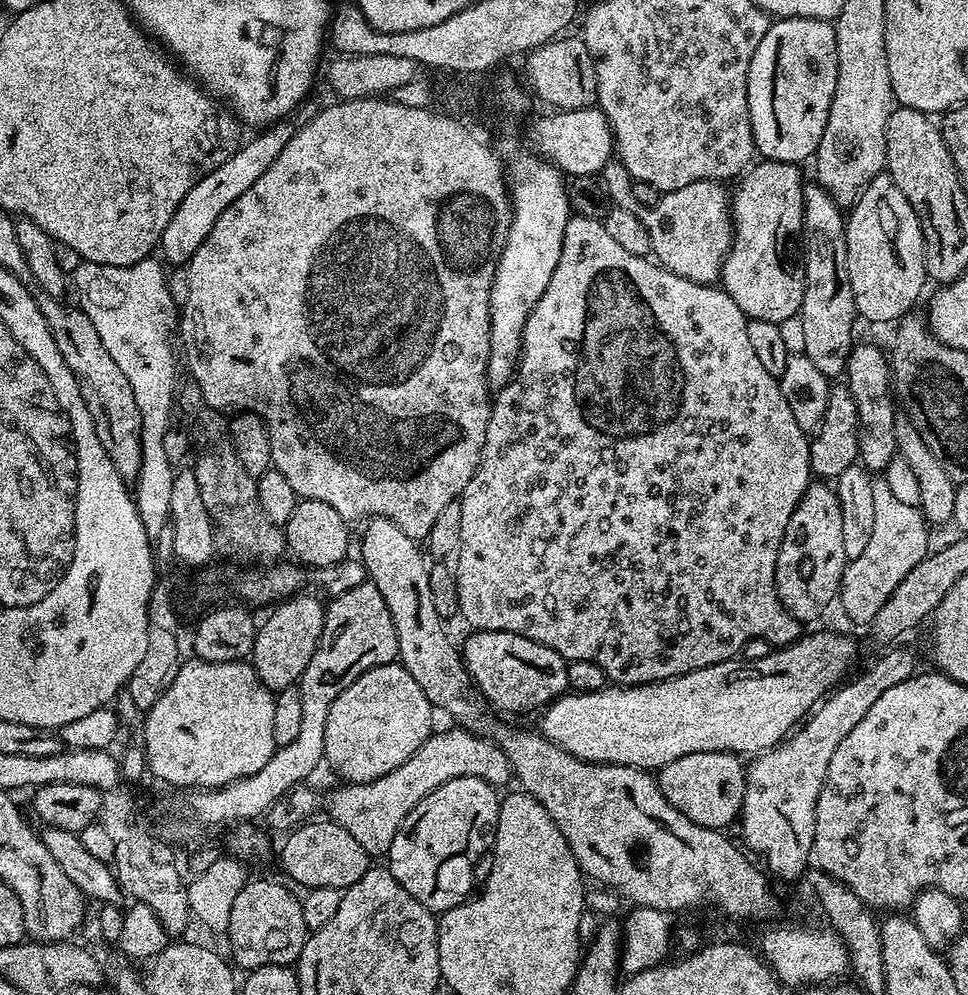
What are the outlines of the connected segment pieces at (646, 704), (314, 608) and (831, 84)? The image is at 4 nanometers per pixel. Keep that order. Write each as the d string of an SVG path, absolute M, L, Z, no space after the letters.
M812 632L801 635L793 644L785 644L771 650L764 658L733 658L723 660L717 664L711 664L705 668L699 668L693 672L687 672L681 676L675 676L670 680L660 680L656 684L633 684L631 686L605 686L598 692L572 692L552 701L543 709L544 717L538 725L539 731L548 740L553 740L562 750L566 750L579 760L590 760L593 764L625 764L631 768L643 768L645 770L659 770L663 764L674 762L674 758L682 758L686 754L695 752L735 752L745 754L759 754L775 748L781 740L785 739L821 703L822 698L829 695L830 690L835 689L849 675L848 663L856 656L856 644L848 636L840 632Z
M293 594L271 609L265 620L259 621L252 647L250 663L258 678L271 692L278 693L284 688L299 685L300 676L310 666L314 650L322 638L325 601L316 596Z
M786 16L769 23L748 71L748 109L756 152L766 160L781 160L799 165L800 160L815 157L816 147L830 118L830 102L838 82L838 46L836 30L829 21Z

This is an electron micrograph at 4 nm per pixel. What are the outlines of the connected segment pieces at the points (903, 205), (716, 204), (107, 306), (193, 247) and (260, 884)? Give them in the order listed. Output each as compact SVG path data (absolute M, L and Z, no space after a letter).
M881 174L873 178L870 186L856 199L846 216L846 266L850 274L850 290L854 290L856 311L861 317L873 320L876 324L888 324L899 321L909 315L926 285L924 270L924 235L920 225L920 216L906 202L906 194L894 186L892 177Z
M718 180L690 182L690 186L663 193L660 201L645 211L648 213L643 213L642 219L652 243L650 252L661 268L667 268L675 276L681 276L695 284L715 285L719 281L724 260L728 256L729 248L732 247L730 192L724 188L727 187Z
M151 256L146 259L135 263L132 267L118 267L118 266L103 266L102 263L90 263L88 261L81 261L76 270L72 274L72 284L78 292L78 306L83 309L87 317L90 318L90 322L94 323L94 328L98 332L98 338L102 341L102 346L105 346L106 350L110 353L110 358L114 359L122 369L122 374L125 374L126 380L130 384L130 388L134 393L134 402L138 405L138 412L140 414L140 441L142 442L142 464L139 466L139 474L136 476L134 481L134 499L136 502L136 508L139 511L139 517L142 518L142 524L146 529L146 534L148 539L156 542L159 541L160 535L165 535L167 531L171 516L169 514L170 501L171 501L171 487L174 486L174 478L176 473L175 466L173 467L170 462L170 456L166 448L166 436L170 428L170 420L172 418L172 408L174 412L174 405L176 402L176 391L178 388L178 379L176 380L176 360L174 358L174 350L172 348L172 336L175 337L178 323L180 320L180 310L178 307L178 302L176 302L167 286L168 282L166 280L166 269L163 259L158 256Z
M288 122L270 124L263 130L257 131L260 133L249 144L242 145L233 156L232 153L225 155L224 161L214 170L210 170L206 178L198 181L190 190L190 194L186 194L186 198L182 198L158 245L163 259L169 265L171 263L187 265L198 250L198 246L202 246L206 234L214 230L214 222L220 217L222 210L226 210L226 206L242 198L242 194L246 194L246 190L250 190L250 186L254 186L254 182L258 182L258 178L266 174L270 162L274 162L274 158L282 152L282 146L290 142L293 131L293 125L288 125Z
M252 878L238 893L234 907L230 909L230 926L226 933L228 944L232 947L231 959L237 969L251 970L275 964L292 966L302 954L302 946L310 930L306 926L306 918L302 918L301 897L295 896L291 892L293 889L284 884Z

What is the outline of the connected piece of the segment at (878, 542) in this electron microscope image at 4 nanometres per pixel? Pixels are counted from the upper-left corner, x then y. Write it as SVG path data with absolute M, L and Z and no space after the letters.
M883 478L873 479L872 485L873 529L862 554L847 561L838 593L838 604L841 604L847 616L854 623L864 626L871 625L878 610L901 584L902 578L923 560L930 550L928 524L919 507L899 501Z

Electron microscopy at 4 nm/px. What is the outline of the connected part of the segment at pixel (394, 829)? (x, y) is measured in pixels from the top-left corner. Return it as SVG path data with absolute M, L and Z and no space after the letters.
M451 726L445 732L433 731L432 735L410 754L402 766L390 770L390 774L382 774L382 778L371 780L365 784L345 783L344 788L336 788L328 797L323 797L322 808L325 808L327 819L345 828L351 836L367 850L369 857L387 857L390 842L394 842L394 834L398 834L398 826L438 786L450 782L454 778L482 778L493 786L501 786L513 779L512 767L502 754L502 750L494 741L467 728Z

